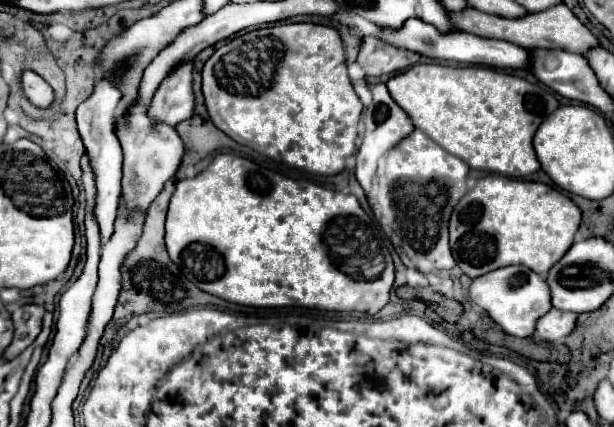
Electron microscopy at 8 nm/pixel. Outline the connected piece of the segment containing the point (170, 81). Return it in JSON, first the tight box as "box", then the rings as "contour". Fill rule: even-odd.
{"box":[150,61,194,127],"contour":[[[194,61],[180,63],[160,83],[154,99],[150,101],[150,119],[158,119],[170,127],[190,119],[194,115],[194,91],[192,91],[192,67]]]}

